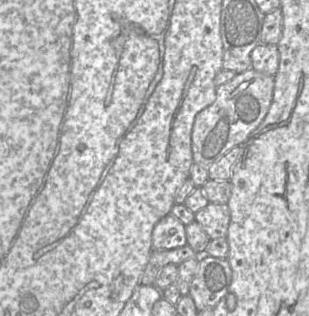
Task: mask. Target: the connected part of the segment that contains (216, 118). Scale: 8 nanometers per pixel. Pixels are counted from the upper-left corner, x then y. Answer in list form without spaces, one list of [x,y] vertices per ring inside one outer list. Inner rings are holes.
[[[252,68],[217,86],[214,102],[197,115],[193,125],[193,162],[211,166],[230,150],[244,143],[266,117],[272,105],[274,84],[274,76],[265,75]]]

